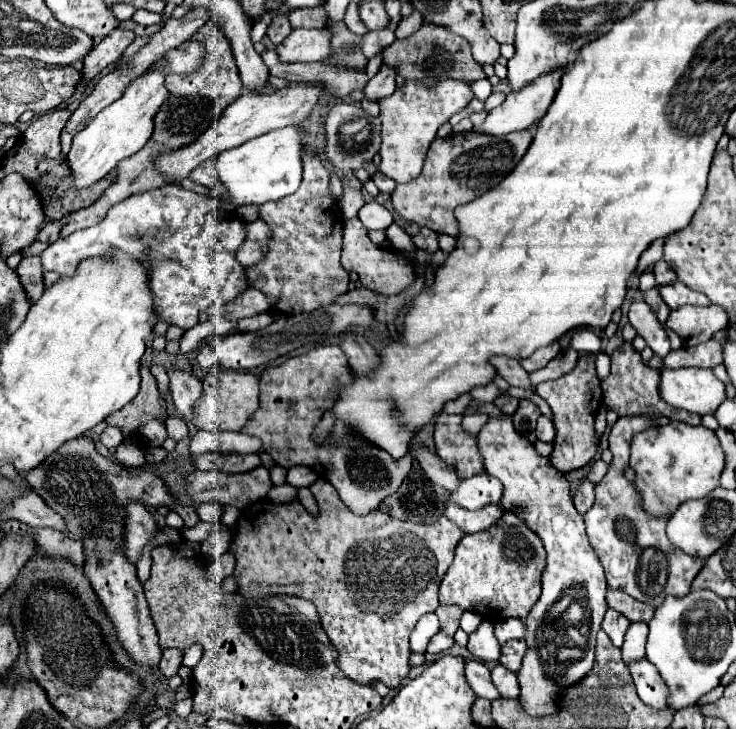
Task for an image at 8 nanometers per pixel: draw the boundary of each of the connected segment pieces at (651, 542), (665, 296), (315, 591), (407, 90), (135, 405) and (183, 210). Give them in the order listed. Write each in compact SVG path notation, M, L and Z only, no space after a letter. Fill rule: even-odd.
M656 416L618 418L618 422L612 426L610 432L610 452L614 454L610 470L602 478L602 482L596 484L596 502L584 516L588 540L604 566L608 588L622 590L632 598L650 606L662 604L662 600L670 594L686 596L686 592L690 592L692 580L704 566L702 558L684 554L668 540L666 536L668 518L648 514L642 508L642 498L638 496L636 486L624 476L624 470L630 466L632 436L646 430L646 426L656 426L656 420L658 420ZM642 564L648 566L650 578L638 578Z
M676 280L672 284L664 284L658 288L660 290L660 296L662 300L670 306L670 310L676 310L678 306L684 306L684 304L698 304L698 306L706 306L710 304L710 300L706 296L702 296L700 292L694 292L690 290L684 282Z
M318 478L310 490L318 504L316 516L298 500L286 504L258 500L242 510L230 546L230 552L236 556L234 574L238 586L244 596L258 598L266 594L290 594L314 602L324 632L340 652L338 662L346 676L360 684L372 684L378 680L388 688L396 688L410 672L410 632L420 616L438 608L440 582L452 564L454 548L464 532L444 516L434 524L402 522L382 510L358 516L342 504L336 488L324 478Z
M406 80L404 86L396 88L392 96L382 100L380 104L380 120L382 120L382 148L380 148L380 172L398 184L414 180L426 158L426 152L436 138L436 132L442 124L446 124L454 114L468 106L472 94L468 92L468 84L464 80L444 80L434 86L426 86L420 80Z
M142 364L140 374L142 374L142 384L140 384L138 396L130 404L126 404L122 410L106 418L110 426L120 426L124 430L124 440L136 438L142 422L150 418L166 416L166 400L160 394L156 378L150 374L150 368L146 364Z
M166 184L114 204L100 224L56 240L40 254L40 260L44 270L66 276L74 274L80 260L106 254L108 246L116 246L132 256L142 256L146 246L150 246L150 286L156 296L158 316L188 330L198 324L200 312L216 302L228 304L248 288L246 272L236 260L236 252L244 240L242 218L222 208L210 212L210 196L184 190L180 184Z

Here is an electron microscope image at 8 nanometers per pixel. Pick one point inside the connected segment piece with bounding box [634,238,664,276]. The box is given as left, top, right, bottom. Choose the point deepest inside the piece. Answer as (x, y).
(654, 253)

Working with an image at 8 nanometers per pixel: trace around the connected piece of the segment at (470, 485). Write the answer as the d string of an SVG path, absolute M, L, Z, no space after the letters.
M478 474L466 480L460 480L458 488L450 492L448 500L466 510L478 510L486 504L500 504L502 482L494 480L488 474Z

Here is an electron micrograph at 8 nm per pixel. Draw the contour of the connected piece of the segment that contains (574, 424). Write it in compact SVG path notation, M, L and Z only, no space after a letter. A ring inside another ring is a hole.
M582 354L572 372L564 374L558 380L538 384L536 392L550 404L554 414L556 440L554 440L554 450L550 454L550 466L554 466L562 474L568 474L570 470L578 470L590 464L598 452L594 416L602 404L602 388L594 368L594 354Z

